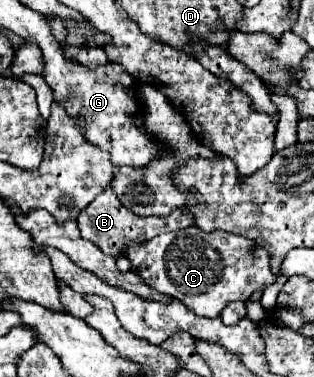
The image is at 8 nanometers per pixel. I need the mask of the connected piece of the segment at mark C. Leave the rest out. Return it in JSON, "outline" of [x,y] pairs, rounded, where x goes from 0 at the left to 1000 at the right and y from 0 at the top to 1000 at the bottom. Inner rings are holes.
{"outline":[[[602,602],[589,613],[513,618],[449,650],[411,650],[398,676],[424,719],[468,756],[570,793],[608,825],[653,841],[697,841],[723,804],[761,793],[787,798],[818,767],[876,751],[876,729],[857,708],[857,671],[780,629],[717,613],[653,618],[634,602]]]}

